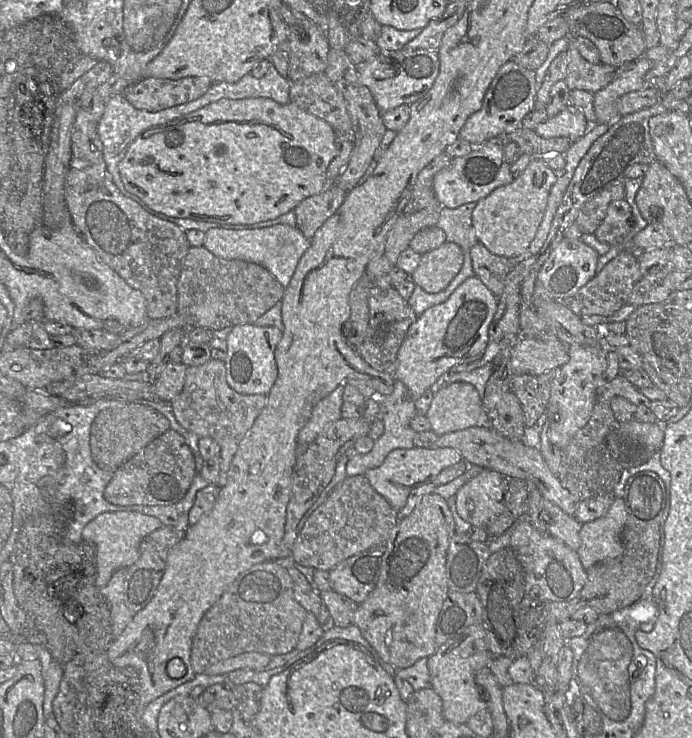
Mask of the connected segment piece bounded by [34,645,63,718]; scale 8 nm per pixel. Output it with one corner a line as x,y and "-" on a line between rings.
34,645
39,654
42,666
45,691
43,701
43,713
45,718
53,713
53,700
59,691
63,676
63,665
56,661
48,649
41,645

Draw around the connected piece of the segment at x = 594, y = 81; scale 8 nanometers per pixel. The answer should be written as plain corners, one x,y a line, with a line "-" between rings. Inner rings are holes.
569,32
568,70
565,83
570,90
580,89
596,93
606,87
620,74
631,68
631,63
621,65
591,64
585,60
575,46
575,37

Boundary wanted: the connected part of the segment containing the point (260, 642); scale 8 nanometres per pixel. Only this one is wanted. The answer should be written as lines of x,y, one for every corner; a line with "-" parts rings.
276,561
255,564
241,573
206,611
198,625
191,647
191,664
194,672
203,674
210,665
246,652
276,656
295,649
307,611
294,598
294,583
287,569

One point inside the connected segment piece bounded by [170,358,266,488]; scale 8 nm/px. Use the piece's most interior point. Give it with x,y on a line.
207,406

